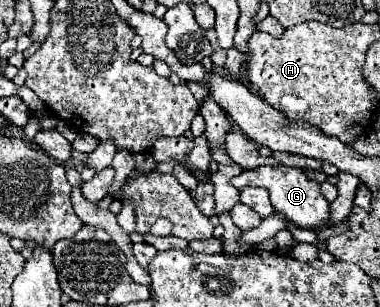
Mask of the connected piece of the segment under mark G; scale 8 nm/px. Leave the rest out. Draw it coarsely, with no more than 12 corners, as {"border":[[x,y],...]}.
{"border":[[257,167],[233,179],[267,189],[297,227],[329,221],[329,201],[305,169]]}

